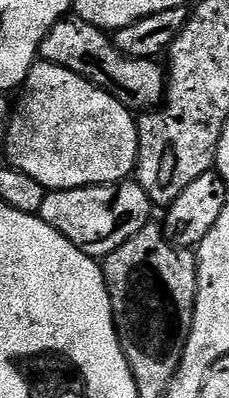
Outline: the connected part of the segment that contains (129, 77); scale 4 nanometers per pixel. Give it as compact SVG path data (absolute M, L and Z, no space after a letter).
M68 16L60 19L57 24L45 36L43 43L39 48L39 58L49 64L57 64L61 68L69 68L69 72L77 72L85 80L89 80L97 88L109 92L120 102L126 110L132 112L150 112L156 108L162 107L167 93L168 75L158 65L160 64L154 58L130 58L115 47L112 35L106 30L97 28L78 16Z

